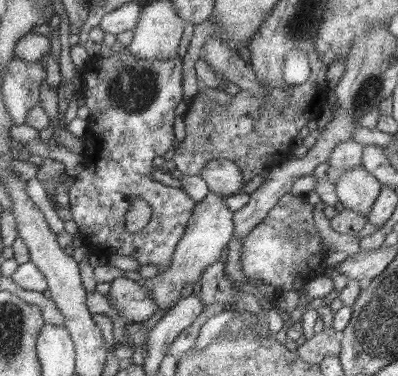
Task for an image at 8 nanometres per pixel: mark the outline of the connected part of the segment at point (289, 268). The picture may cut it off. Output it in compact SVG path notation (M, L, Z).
M288 193L280 198L268 215L246 237L243 237L241 266L250 279L260 279L281 292L281 289L292 289L292 281L302 271L308 273L308 257L322 256L321 235L314 227L314 206L308 202L307 195Z

